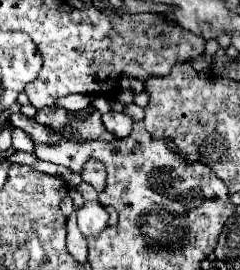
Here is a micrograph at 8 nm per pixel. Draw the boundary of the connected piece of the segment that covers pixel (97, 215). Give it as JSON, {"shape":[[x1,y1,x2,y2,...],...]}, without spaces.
{"shape":[[98,201,86,203,78,211,78,227,86,239,100,235,108,227,108,213,104,211,104,207]]}

